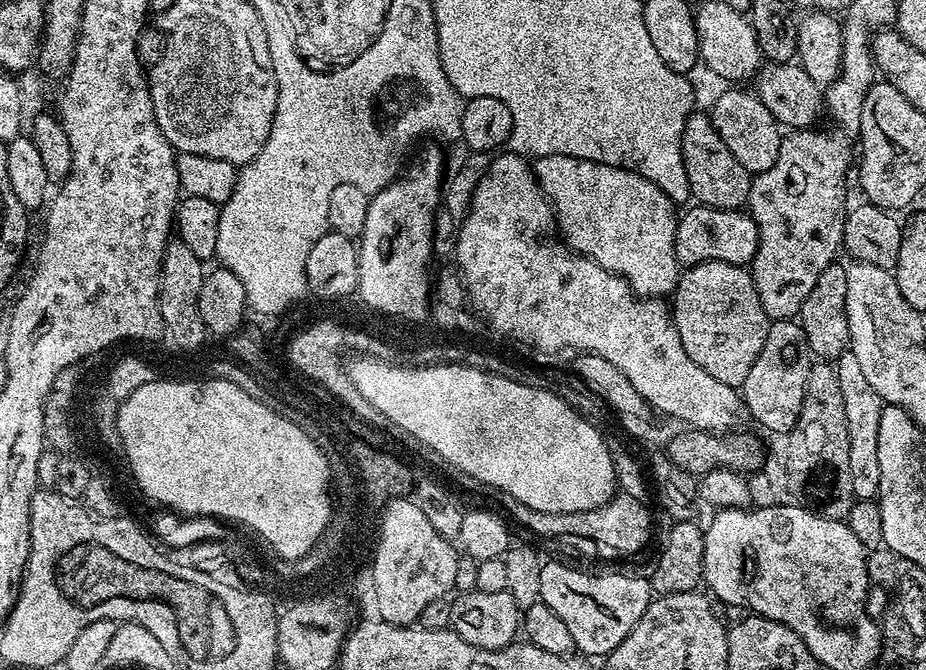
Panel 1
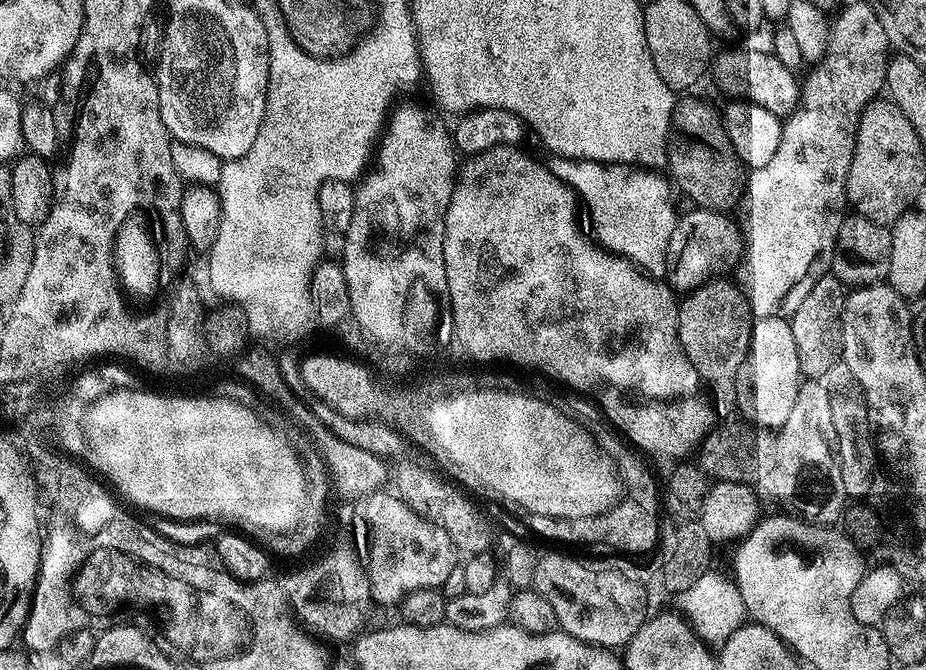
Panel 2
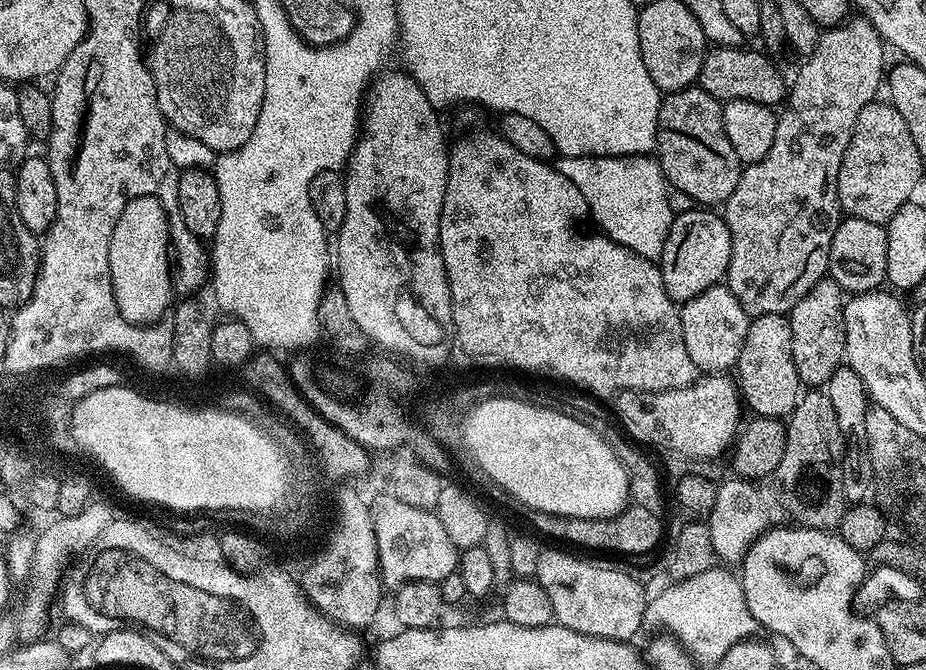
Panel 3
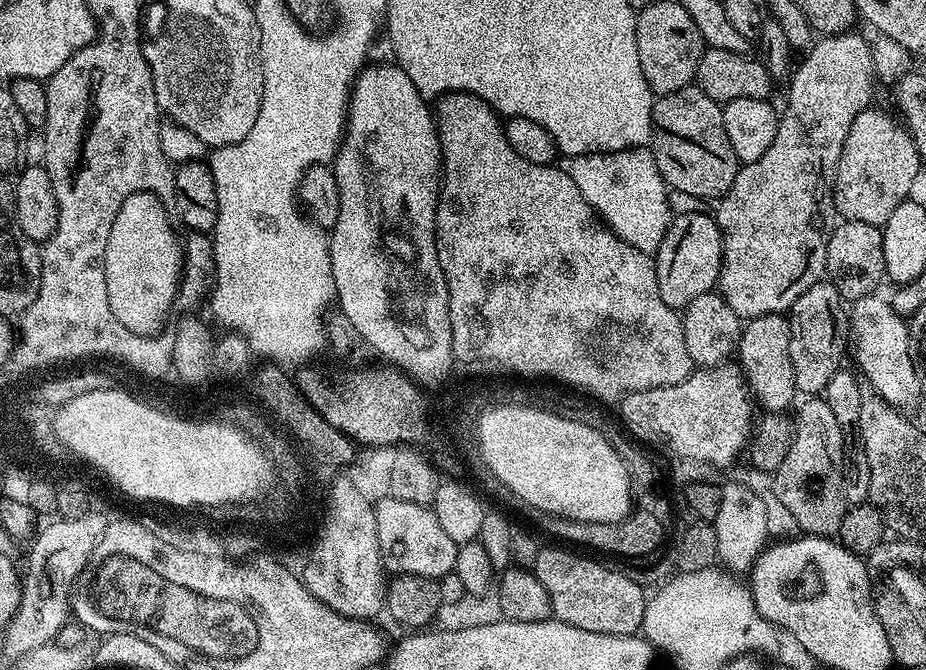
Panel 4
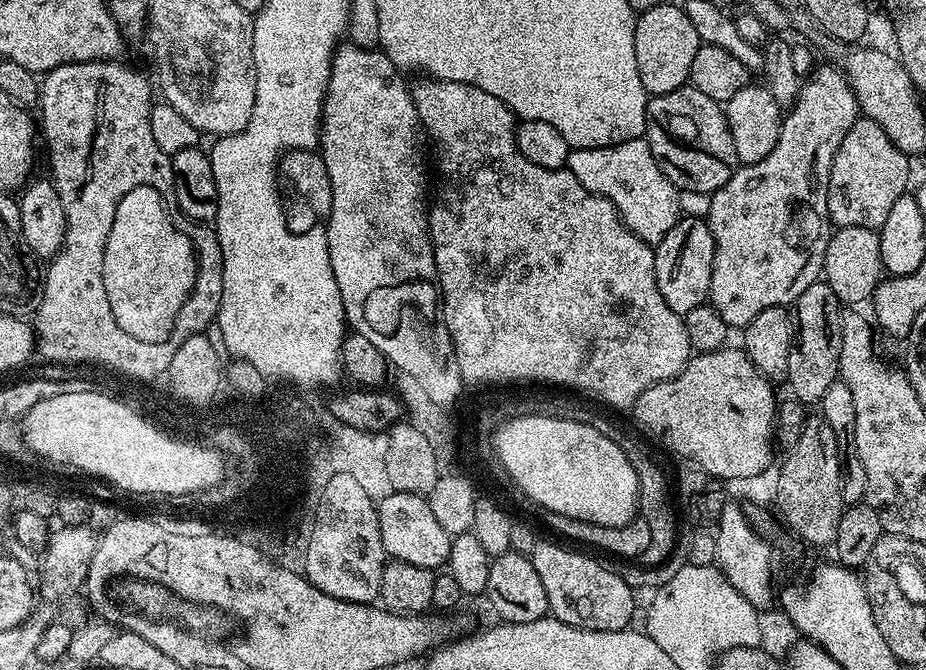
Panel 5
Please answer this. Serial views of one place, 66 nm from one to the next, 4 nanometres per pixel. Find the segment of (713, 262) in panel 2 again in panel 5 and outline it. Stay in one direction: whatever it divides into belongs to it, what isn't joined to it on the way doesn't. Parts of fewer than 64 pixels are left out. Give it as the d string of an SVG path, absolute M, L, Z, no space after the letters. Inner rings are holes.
M685 215L654 248L654 278L658 282L658 294L679 316L685 316L699 304L708 300L710 274L714 262L714 238L708 229L707 219Z

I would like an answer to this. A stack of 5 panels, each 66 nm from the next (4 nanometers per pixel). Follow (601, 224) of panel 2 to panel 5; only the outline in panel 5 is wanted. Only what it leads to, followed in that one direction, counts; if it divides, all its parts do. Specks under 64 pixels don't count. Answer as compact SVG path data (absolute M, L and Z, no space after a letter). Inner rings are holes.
M647 139L627 140L605 148L571 149L566 167L586 190L609 200L624 219L625 226L648 244L660 244L682 218L681 193L662 174Z

